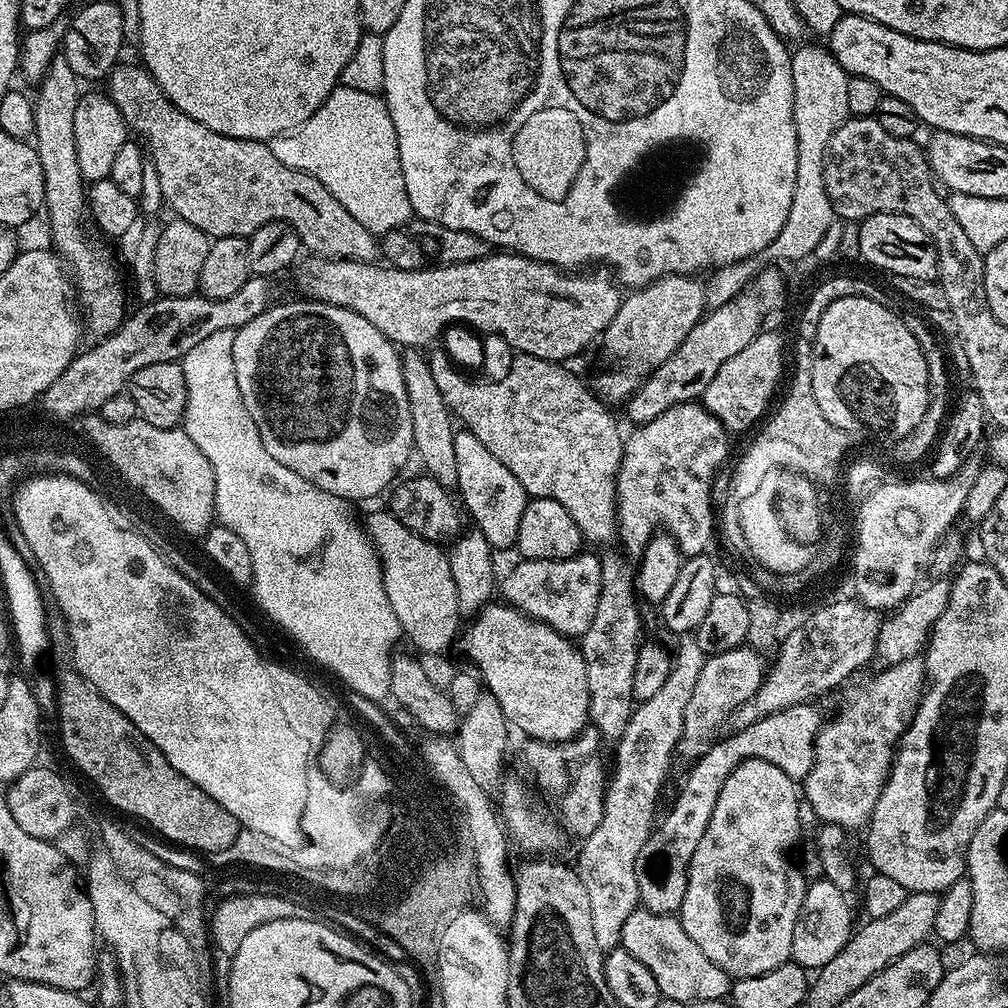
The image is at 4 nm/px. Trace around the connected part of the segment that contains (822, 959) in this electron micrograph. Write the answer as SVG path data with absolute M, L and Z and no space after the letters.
M823 878L813 879L809 883L806 894L802 898L802 908L798 910L798 922L794 922L794 940L792 942L792 960L805 970L818 970L846 946L846 942L852 936L854 923L852 924L852 908L848 905L849 897L834 882Z

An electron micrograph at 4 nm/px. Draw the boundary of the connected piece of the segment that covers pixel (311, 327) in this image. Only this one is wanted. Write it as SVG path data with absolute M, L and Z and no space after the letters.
M303 299L292 300L289 304L273 303L272 307L258 314L254 322L246 322L246 326L236 329L233 360L238 389L242 392L242 402L246 404L254 425L258 428L258 434L261 435L262 443L270 458L274 458L274 462L282 462L286 470L294 470L294 474L300 474L307 482L312 482L314 486L321 487L338 498L349 502L372 500L379 492L387 493L393 487L394 481L401 475L399 472L407 466L408 459L412 460L414 456L414 427L410 416L410 402L407 401L406 382L403 381L401 353L397 345L387 340L382 330L378 330L378 326L366 322L362 314L354 314L354 310L346 310L342 306L324 304L321 300Z

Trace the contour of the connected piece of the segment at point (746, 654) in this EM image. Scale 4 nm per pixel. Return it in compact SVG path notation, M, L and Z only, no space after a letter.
M749 646L707 657L705 665L698 673L694 694L685 708L684 735L678 745L679 751L695 753L701 746L707 745L717 735L715 732L719 733L723 729L730 712L737 710L738 706L746 703L759 690L765 673L766 660Z

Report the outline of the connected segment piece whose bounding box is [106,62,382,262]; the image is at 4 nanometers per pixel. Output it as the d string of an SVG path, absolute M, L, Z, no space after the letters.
M117 63L116 67L106 78L106 95L114 102L114 106L118 106L118 110L124 115L124 120L128 123L129 129L138 137L139 143L142 145L147 159L152 160L154 167L158 170L158 179L162 184L162 194L164 195L165 205L170 209L173 208L175 215L179 219L190 222L190 226L198 226L198 230L202 230L209 238L218 236L252 236L254 230L258 230L258 226L266 226L266 222L271 220L287 220L288 225L300 235L300 243L305 249L312 251L311 255L316 258L326 260L366 260L375 261L381 255L382 248L378 243L378 236L373 229L364 223L359 215L356 216L351 207L342 202L338 202L338 198L334 198L334 194L330 194L330 190L326 190L326 186L322 186L322 182L318 182L318 178L314 178L308 172L304 172L301 168L291 168L282 162L278 162L278 158L274 158L271 147L262 140L239 140L238 138L230 138L218 134L214 130L210 130L206 126L202 126L202 122L194 122L194 118L190 118L190 114L182 114L182 110L178 110L178 106L174 106L174 102L170 102L170 98L164 94L164 91L156 85L156 79L153 78L151 72L147 68L136 64Z

